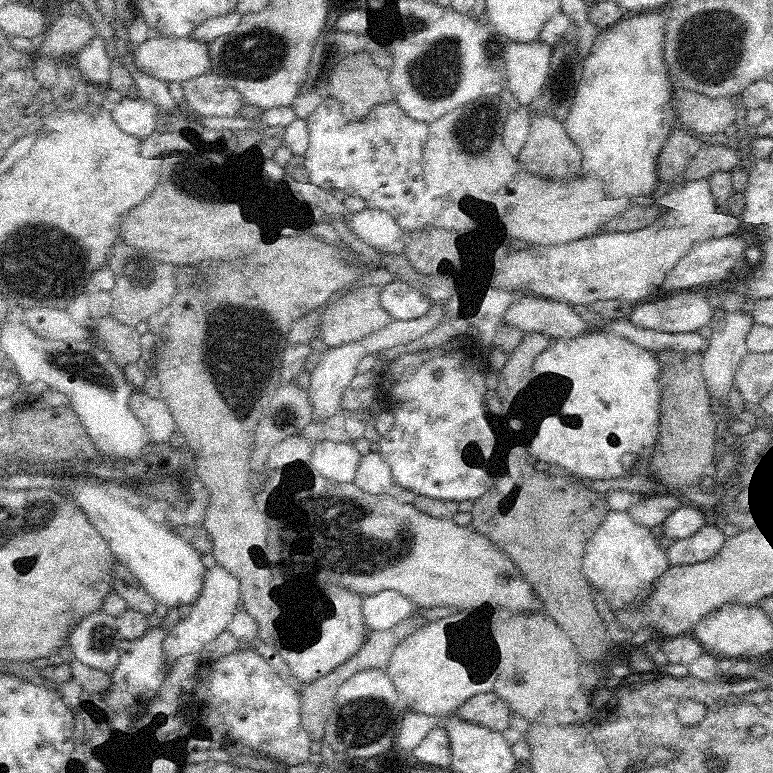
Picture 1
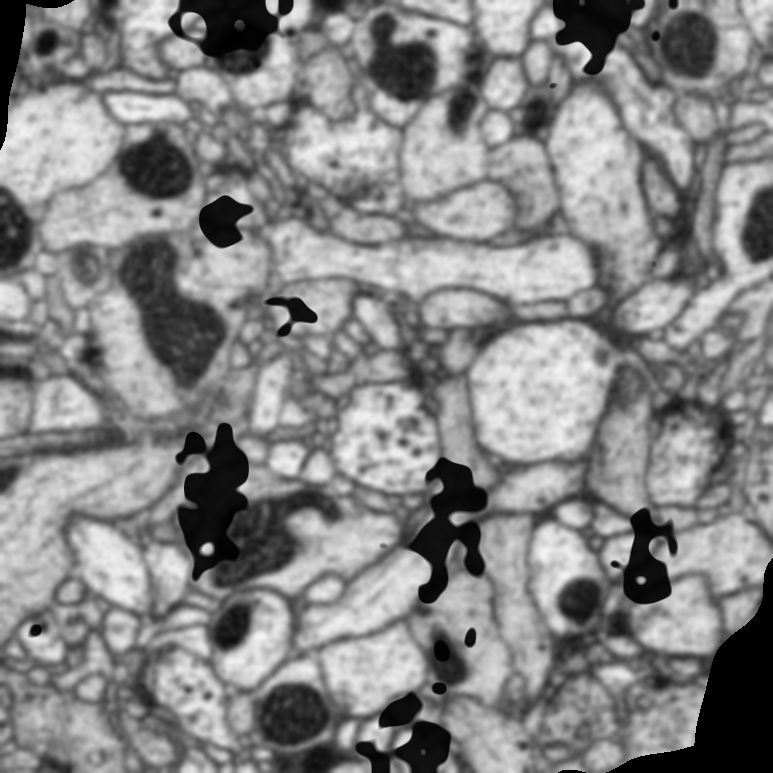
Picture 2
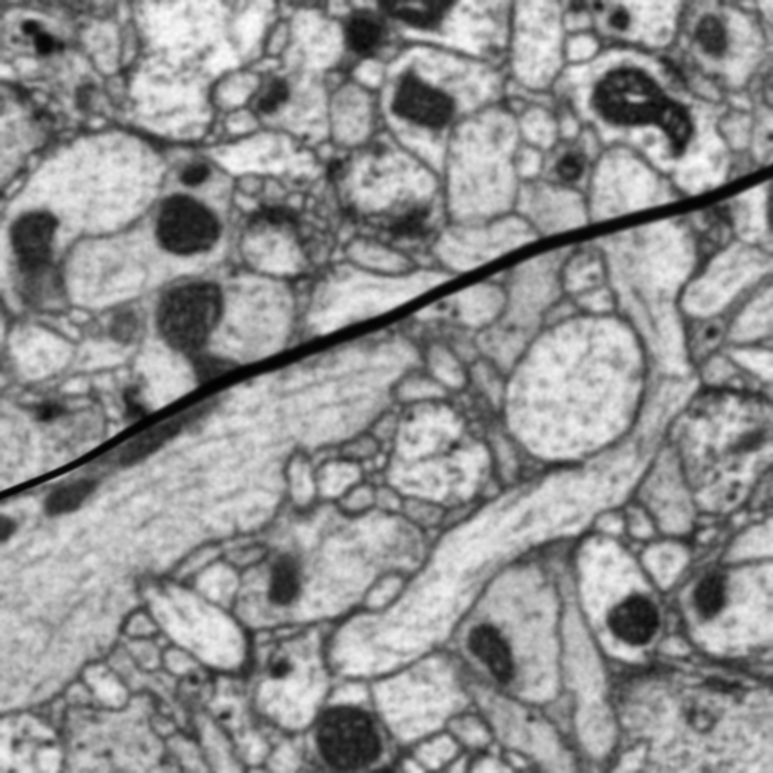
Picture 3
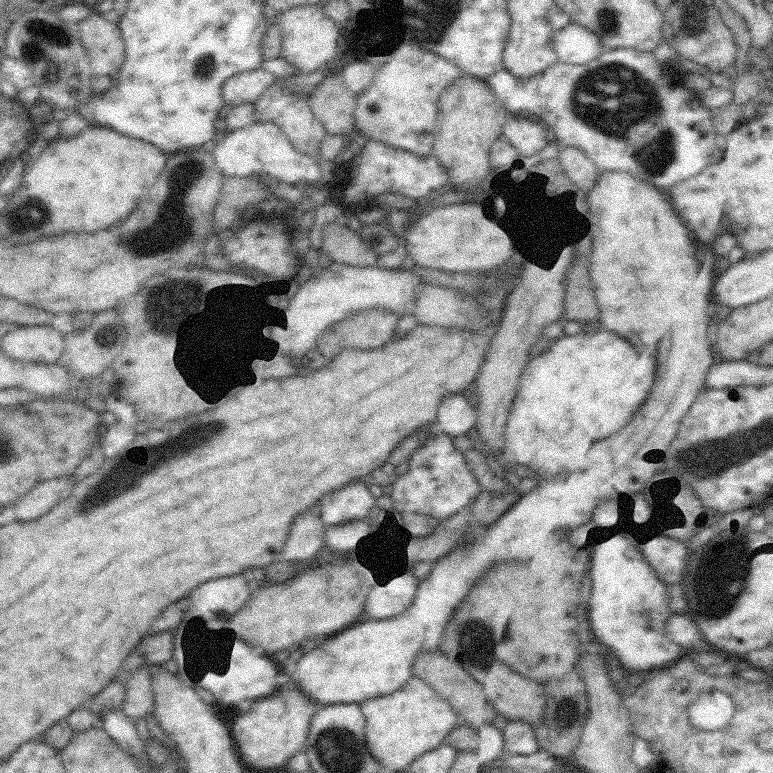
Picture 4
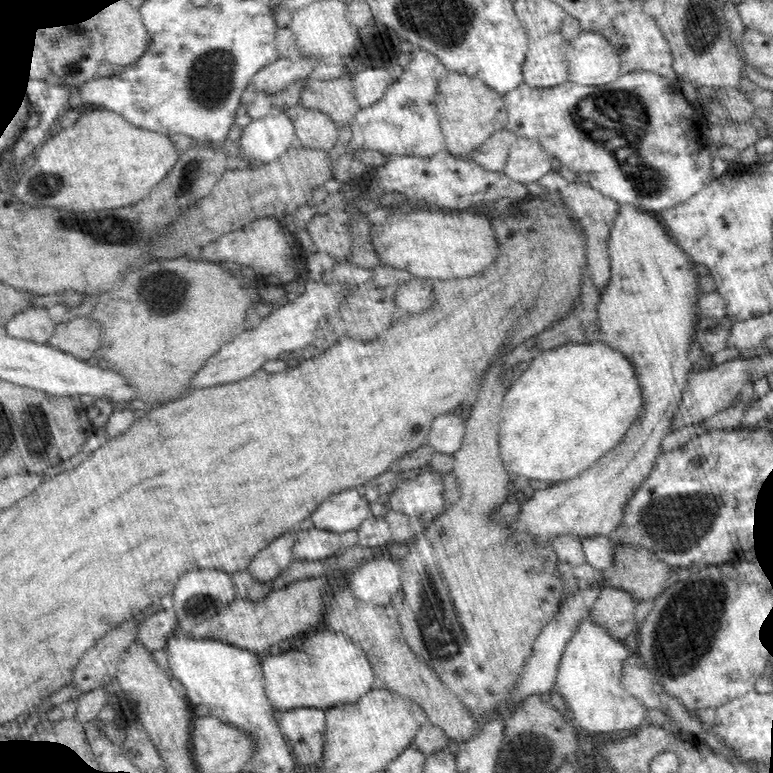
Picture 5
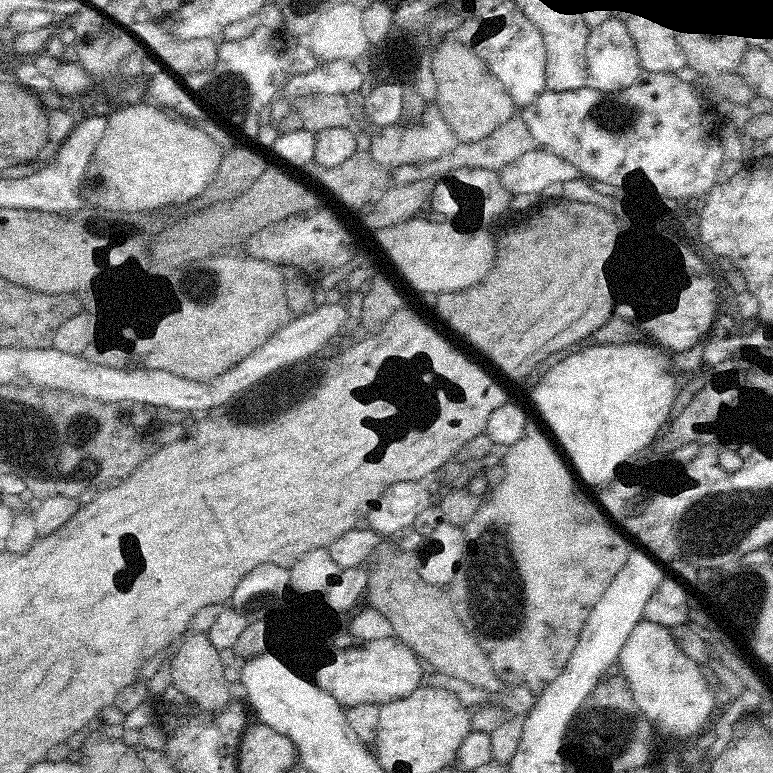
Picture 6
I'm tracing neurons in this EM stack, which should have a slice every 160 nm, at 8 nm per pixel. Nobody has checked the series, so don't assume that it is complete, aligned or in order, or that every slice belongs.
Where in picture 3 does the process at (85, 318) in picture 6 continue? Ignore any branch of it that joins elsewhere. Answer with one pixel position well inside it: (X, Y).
(35, 353)

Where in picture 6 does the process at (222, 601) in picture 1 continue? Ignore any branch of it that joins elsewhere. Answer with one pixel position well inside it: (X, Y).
(267, 589)

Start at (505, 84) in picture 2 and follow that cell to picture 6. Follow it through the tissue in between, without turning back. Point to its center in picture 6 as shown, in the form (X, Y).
(533, 172)

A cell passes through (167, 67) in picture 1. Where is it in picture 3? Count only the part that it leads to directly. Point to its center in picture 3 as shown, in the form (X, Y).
(235, 90)

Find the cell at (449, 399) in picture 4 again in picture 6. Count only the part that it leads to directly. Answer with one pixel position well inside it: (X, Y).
(506, 426)

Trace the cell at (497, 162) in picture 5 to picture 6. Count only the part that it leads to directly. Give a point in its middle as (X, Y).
(511, 139)

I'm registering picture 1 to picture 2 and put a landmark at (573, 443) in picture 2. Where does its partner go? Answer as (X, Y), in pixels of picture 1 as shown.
(630, 440)

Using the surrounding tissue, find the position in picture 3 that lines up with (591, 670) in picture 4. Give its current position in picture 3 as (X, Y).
(583, 679)

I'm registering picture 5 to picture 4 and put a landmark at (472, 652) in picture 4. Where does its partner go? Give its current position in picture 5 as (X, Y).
(445, 666)

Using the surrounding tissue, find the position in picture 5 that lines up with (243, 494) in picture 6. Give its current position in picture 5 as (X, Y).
(198, 486)

